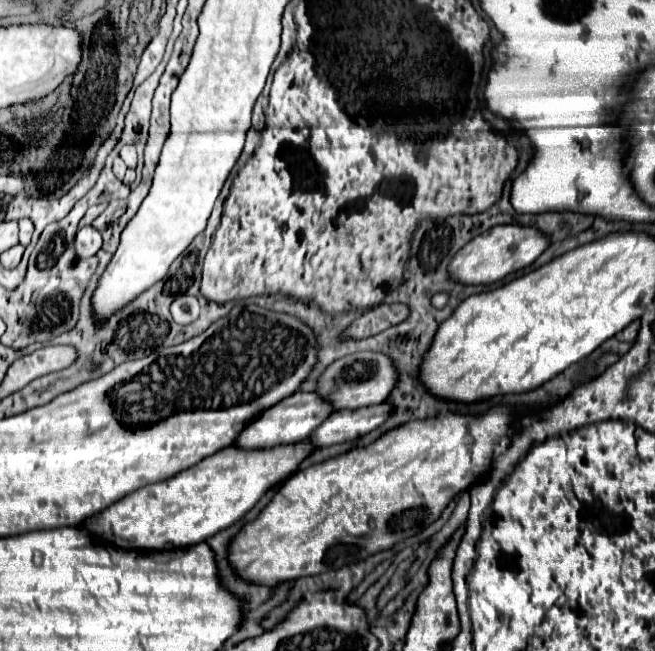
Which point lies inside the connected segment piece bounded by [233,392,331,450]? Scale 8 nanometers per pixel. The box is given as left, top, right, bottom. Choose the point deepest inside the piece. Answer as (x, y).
(291, 420)

